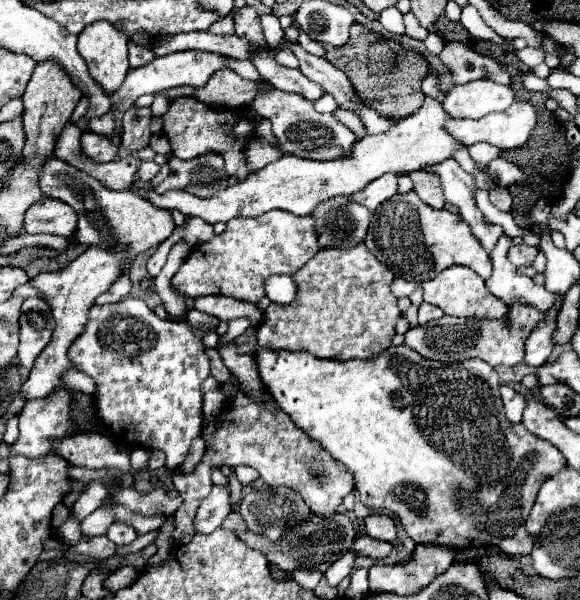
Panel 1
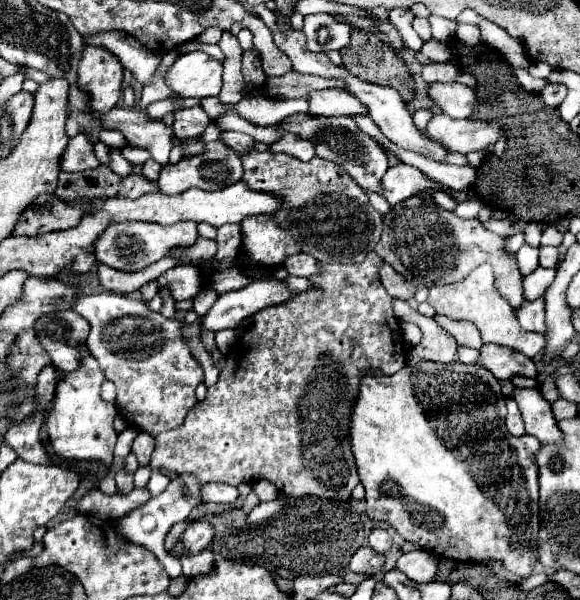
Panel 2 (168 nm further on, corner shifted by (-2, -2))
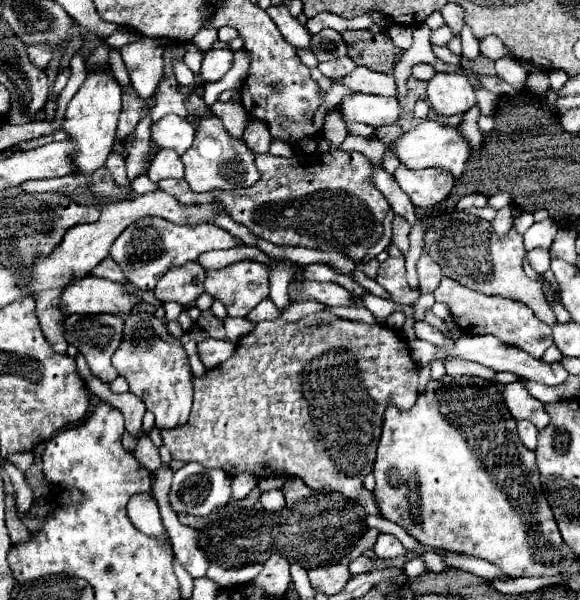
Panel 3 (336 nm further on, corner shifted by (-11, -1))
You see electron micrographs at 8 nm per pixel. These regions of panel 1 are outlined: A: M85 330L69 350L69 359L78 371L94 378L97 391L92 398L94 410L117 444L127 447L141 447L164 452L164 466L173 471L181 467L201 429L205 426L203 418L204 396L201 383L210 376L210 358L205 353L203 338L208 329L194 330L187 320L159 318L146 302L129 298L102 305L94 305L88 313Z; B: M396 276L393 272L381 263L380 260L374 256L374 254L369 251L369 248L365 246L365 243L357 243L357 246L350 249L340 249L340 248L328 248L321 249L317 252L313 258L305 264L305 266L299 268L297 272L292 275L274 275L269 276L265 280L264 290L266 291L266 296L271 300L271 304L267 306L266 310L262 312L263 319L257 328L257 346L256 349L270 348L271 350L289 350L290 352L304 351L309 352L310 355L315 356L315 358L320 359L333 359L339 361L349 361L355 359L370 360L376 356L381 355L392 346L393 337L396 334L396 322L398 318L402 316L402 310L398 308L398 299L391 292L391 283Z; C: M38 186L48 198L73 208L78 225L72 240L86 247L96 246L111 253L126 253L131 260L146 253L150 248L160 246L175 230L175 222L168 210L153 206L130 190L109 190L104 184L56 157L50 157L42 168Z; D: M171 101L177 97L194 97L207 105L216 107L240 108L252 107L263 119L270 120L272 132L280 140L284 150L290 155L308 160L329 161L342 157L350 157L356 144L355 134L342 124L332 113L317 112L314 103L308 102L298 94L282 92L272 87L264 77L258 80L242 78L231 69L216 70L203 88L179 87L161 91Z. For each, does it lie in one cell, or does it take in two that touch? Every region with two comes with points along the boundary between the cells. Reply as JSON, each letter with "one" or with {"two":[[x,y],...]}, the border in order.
{"A":"one","B":{"two":[[292,275],[295,286],[295,293],[292,299],[288,303],[272,303]]},"C":"one","D":{"two":[[272,88],[262,87],[253,98],[252,106]]}}

